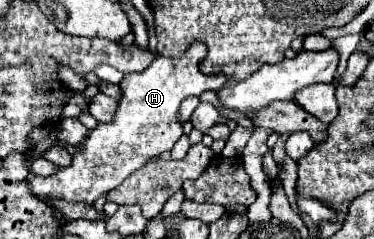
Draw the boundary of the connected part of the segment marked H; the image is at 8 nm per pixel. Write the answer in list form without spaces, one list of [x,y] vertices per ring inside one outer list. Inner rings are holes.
[[[193,42],[181,58],[163,58],[163,56],[159,56],[145,72],[127,74],[123,78],[123,82],[119,84],[121,90],[123,90],[123,98],[119,100],[115,120],[111,124],[97,124],[97,128],[89,132],[89,138],[79,144],[81,152],[73,156],[73,164],[69,168],[61,168],[61,172],[53,174],[53,176],[31,176],[29,178],[31,192],[39,198],[53,196],[53,198],[65,198],[67,202],[89,202],[89,204],[93,204],[99,196],[117,188],[133,170],[141,168],[147,160],[157,158],[159,154],[171,150],[173,144],[183,134],[183,122],[179,120],[181,102],[189,96],[199,96],[201,92],[207,92],[207,90],[217,92],[229,80],[223,74],[207,76],[207,74],[201,72],[201,62],[205,60],[205,52],[207,52],[207,46],[203,42]]]

